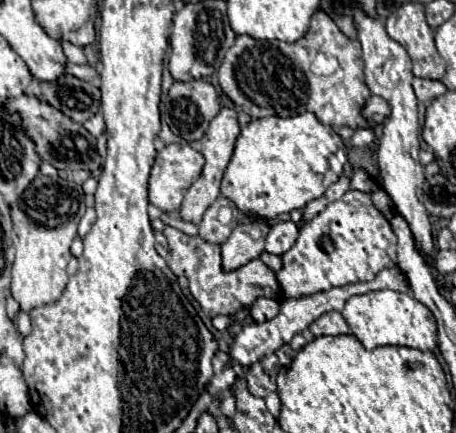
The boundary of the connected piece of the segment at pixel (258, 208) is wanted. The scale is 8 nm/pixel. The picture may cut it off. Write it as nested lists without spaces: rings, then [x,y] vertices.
[[[303,113],[285,119],[277,115],[265,119],[253,119],[247,127],[241,129],[237,137],[235,153],[221,181],[221,195],[231,199],[235,207],[243,213],[255,213],[259,217],[271,219],[281,213],[291,213],[293,209],[305,207],[309,201],[321,197],[325,189],[339,179],[345,163],[347,153],[341,137],[329,125],[319,123],[313,113]]]

